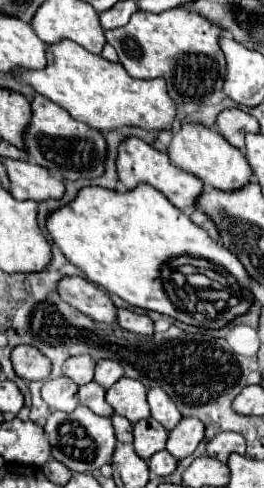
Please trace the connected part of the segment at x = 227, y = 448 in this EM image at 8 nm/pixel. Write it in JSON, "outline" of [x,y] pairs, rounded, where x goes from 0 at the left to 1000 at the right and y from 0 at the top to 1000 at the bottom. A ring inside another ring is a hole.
{"outline":[[[826,887],[803,904],[788,904],[780,932],[856,949],[871,928],[932,932],[932,904],[909,887]]]}

